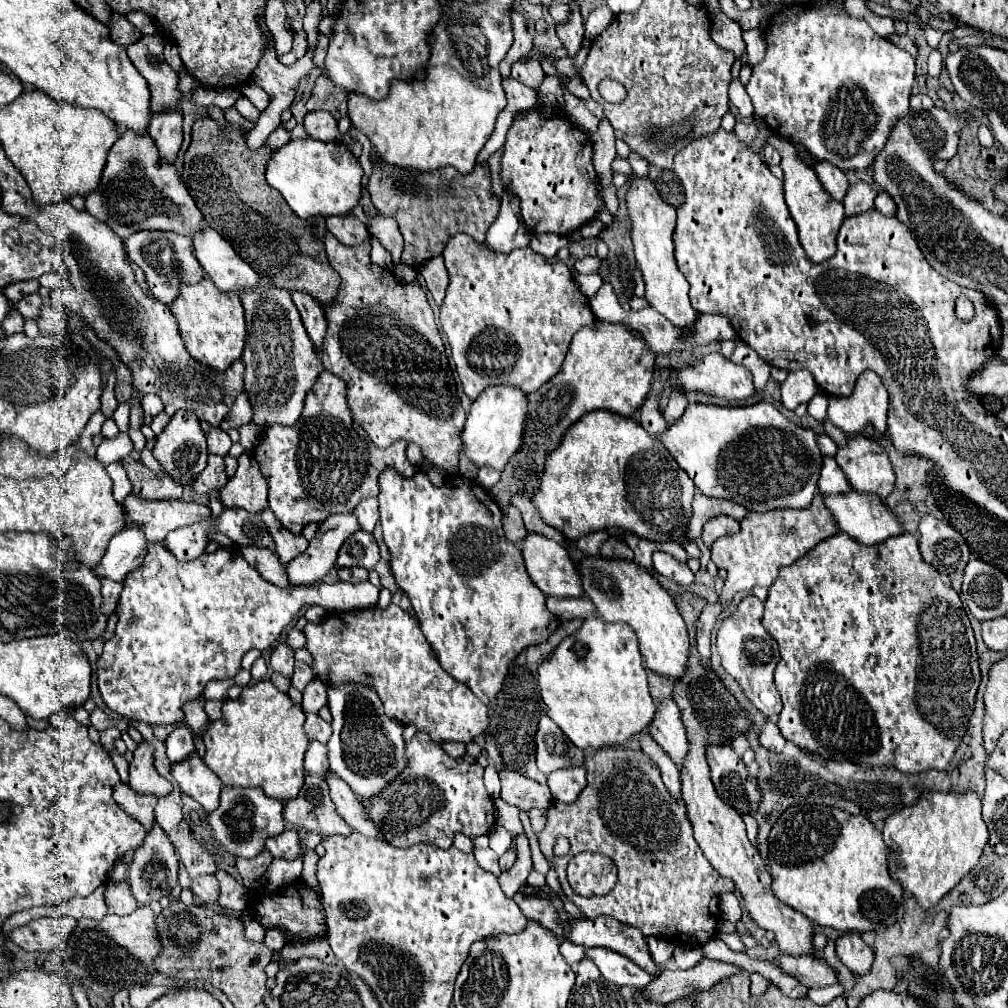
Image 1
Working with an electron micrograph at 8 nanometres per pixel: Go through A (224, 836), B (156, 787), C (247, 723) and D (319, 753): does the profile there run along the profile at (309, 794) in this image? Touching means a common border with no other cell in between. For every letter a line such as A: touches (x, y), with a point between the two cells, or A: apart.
A: touches (283, 815)
B: apart
C: touches (299, 791)
D: touches (314, 774)

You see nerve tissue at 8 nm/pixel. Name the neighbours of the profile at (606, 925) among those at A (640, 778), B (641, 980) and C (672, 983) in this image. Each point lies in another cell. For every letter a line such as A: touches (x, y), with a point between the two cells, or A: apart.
A: touches (619, 922)
B: touches (625, 956)
C: touches (659, 973)

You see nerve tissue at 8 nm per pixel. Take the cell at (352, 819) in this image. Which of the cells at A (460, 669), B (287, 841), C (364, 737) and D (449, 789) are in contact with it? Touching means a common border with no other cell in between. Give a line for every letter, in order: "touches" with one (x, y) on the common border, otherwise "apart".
A: apart
B: apart
C: touches (349, 786)
D: touches (374, 823)

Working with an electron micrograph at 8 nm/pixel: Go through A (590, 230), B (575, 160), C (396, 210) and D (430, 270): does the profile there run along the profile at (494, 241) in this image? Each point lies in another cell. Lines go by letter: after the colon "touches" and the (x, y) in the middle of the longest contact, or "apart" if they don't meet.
A: apart
B: touches (525, 226)
C: touches (487, 231)
D: apart

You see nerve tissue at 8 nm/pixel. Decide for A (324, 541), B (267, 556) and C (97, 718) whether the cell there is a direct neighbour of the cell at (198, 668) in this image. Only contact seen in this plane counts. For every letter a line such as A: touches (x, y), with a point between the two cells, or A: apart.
A: touches (304, 585)
B: touches (258, 572)
C: touches (124, 717)

